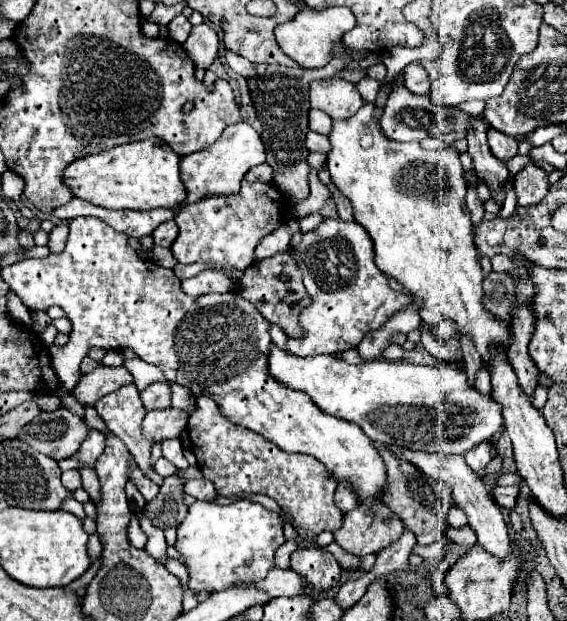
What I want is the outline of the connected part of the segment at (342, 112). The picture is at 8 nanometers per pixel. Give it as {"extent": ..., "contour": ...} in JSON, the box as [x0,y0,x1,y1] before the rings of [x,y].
{"extent":[309,76,363,120],"contour":[[[333,76],[327,82],[319,80],[311,82],[309,96],[311,96],[311,108],[325,112],[333,120],[351,118],[363,106],[357,88],[351,82],[341,80],[339,76]]]}

